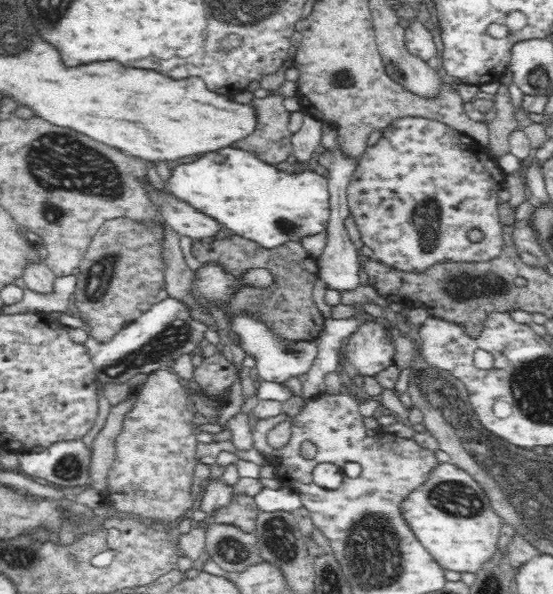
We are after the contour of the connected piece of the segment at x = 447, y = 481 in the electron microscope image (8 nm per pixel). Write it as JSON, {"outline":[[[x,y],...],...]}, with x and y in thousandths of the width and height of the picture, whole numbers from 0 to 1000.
{"outline":[[[817,778],[794,779],[772,811],[727,845],[727,855],[743,892],[803,958],[861,965],[908,919],[902,899],[911,879],[892,862],[886,838],[857,803]]]}

